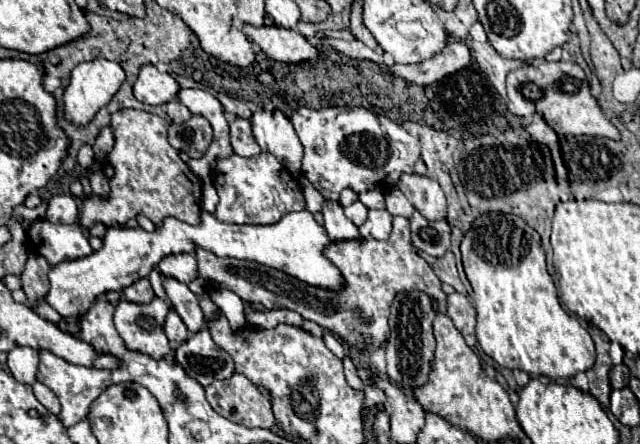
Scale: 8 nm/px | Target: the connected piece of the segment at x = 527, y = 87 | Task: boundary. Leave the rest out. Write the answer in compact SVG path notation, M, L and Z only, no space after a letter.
M542 61L538 65L528 63L514 69L506 77L508 111L520 117L538 113L558 135L592 135L618 139L616 127L606 119L600 105L590 93L588 79L578 63L572 61Z

